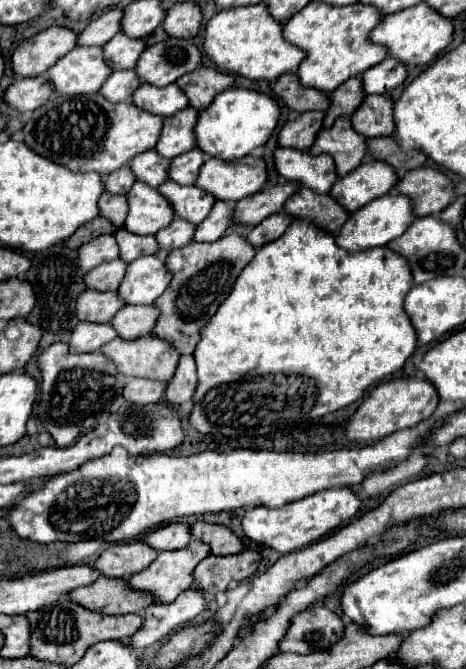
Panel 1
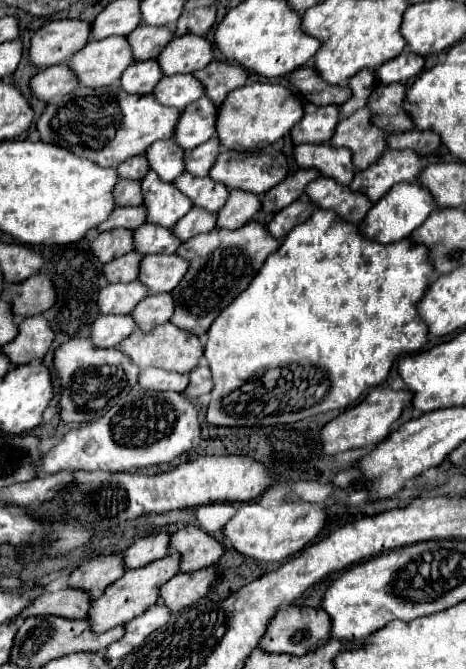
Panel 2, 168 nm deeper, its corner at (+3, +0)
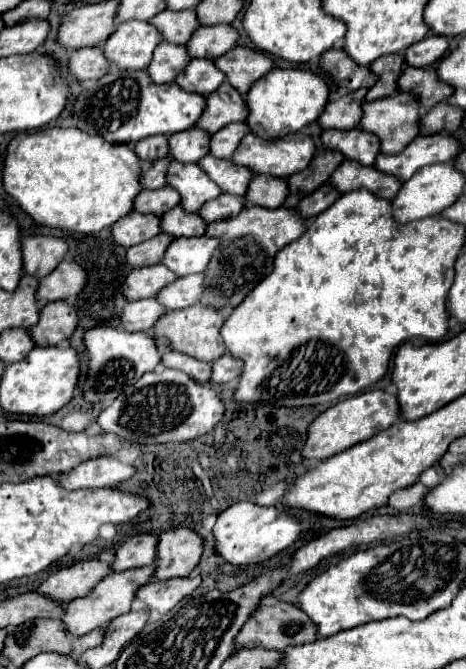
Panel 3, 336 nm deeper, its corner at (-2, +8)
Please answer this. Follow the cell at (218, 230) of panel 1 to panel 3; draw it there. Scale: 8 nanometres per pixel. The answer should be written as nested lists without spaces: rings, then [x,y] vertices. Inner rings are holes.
[[[255,175],[247,187],[245,199],[249,205],[259,205],[267,209],[279,207],[285,197],[289,195],[287,189],[287,179],[277,179],[277,177],[267,177],[267,175]]]

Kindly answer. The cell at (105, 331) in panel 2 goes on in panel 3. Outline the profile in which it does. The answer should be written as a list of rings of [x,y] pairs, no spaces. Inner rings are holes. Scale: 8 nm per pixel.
[[[155,299],[131,301],[123,307],[119,323],[121,323],[123,329],[127,329],[131,333],[149,331],[163,313],[165,313],[165,309]]]

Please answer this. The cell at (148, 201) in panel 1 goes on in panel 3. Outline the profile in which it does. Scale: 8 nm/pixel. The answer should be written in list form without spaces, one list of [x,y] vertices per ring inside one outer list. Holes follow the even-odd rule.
[[[171,161],[167,169],[167,185],[179,191],[183,211],[199,211],[201,205],[209,199],[221,195],[221,189],[195,165],[185,165],[179,161]]]

